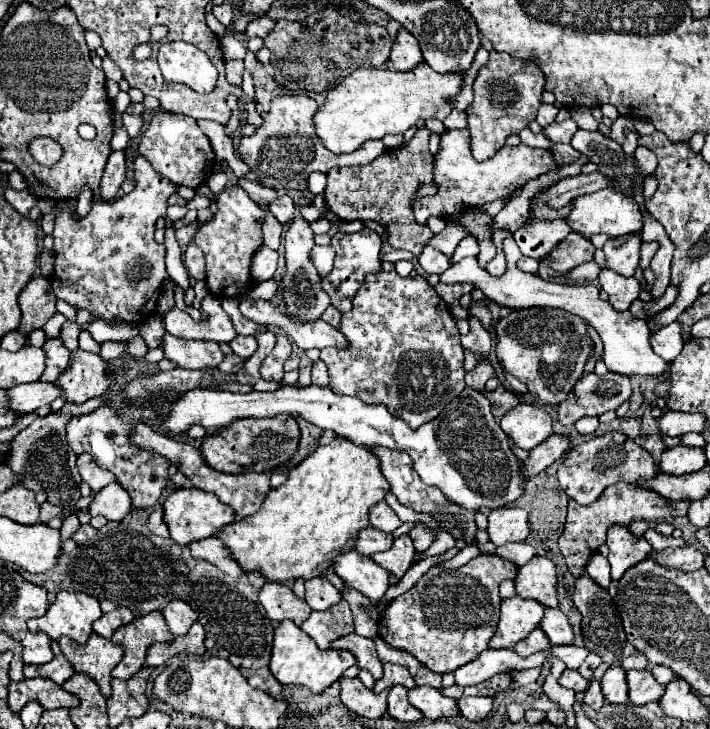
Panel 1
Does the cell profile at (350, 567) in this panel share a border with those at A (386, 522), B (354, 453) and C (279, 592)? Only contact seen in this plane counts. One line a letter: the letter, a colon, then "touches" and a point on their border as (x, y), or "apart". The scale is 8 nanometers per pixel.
A: apart
B: touches (339, 555)
C: apart

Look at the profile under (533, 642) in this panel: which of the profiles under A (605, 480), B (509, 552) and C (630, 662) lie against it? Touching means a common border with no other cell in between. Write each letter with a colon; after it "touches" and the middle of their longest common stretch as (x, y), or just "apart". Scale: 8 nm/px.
A: apart
B: apart
C: apart

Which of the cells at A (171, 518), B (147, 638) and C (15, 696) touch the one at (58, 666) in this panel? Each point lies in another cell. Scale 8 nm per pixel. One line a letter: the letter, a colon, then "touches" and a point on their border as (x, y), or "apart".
A: apart
B: apart
C: touches (44, 677)

